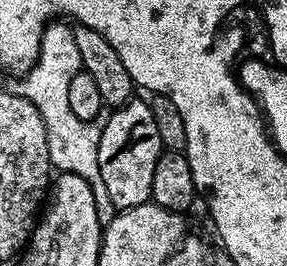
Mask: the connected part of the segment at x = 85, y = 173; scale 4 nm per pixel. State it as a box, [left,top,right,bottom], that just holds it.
[16,22,110,210]

